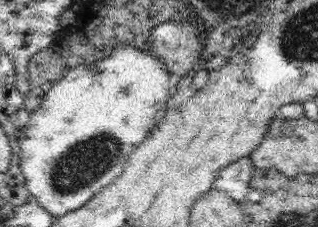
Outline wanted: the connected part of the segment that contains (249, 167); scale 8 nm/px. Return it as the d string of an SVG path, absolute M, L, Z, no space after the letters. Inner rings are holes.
M250 156L244 157L223 168L214 180L214 186L225 191L241 205L257 202L262 192L249 185L254 170L255 167Z

